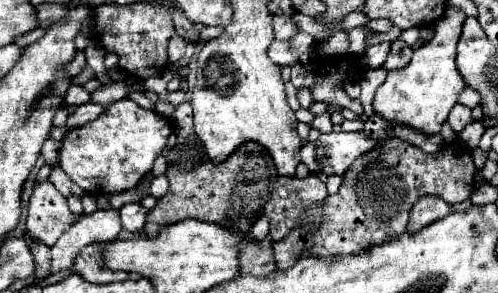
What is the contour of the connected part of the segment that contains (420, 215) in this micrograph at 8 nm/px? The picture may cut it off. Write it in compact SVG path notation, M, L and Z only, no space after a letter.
M424 196L424 198L420 198L414 204L414 208L410 212L410 222L408 222L406 230L410 234L414 234L420 228L424 228L424 226L428 226L428 224L432 224L432 222L448 216L448 214L450 214L450 204L446 204L438 196Z

